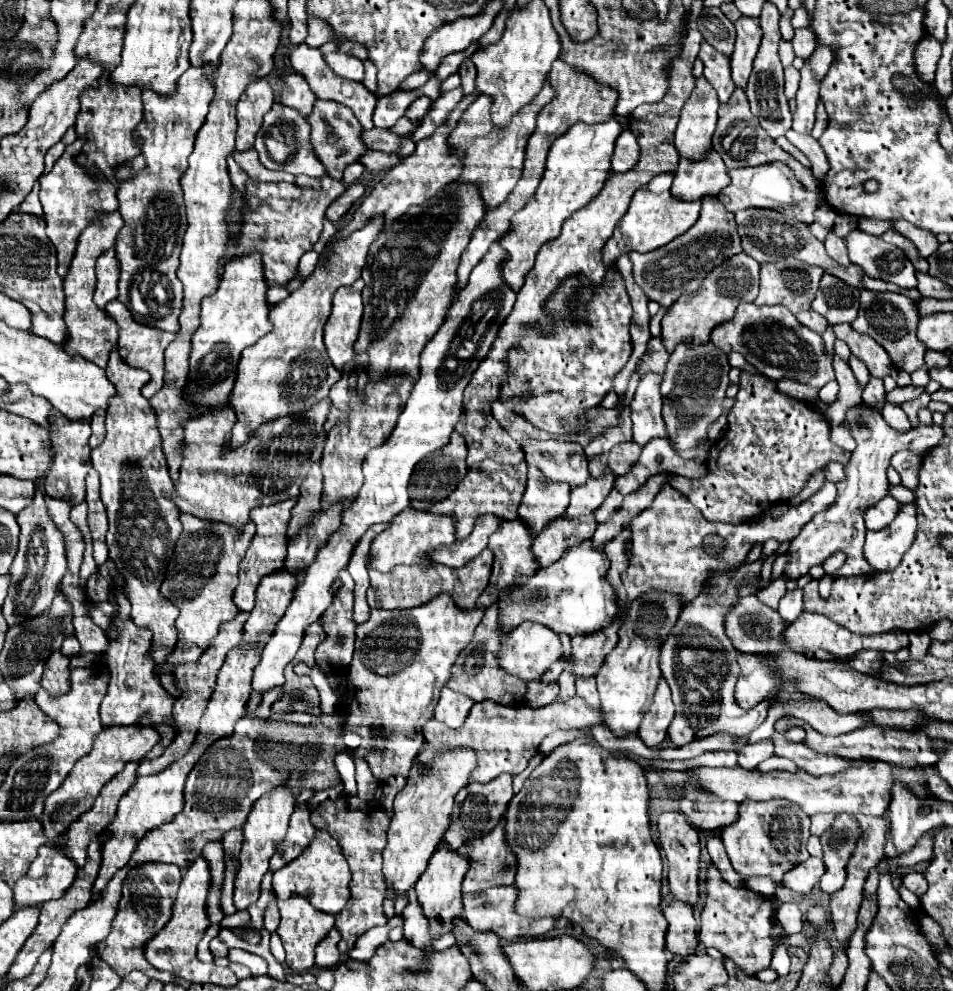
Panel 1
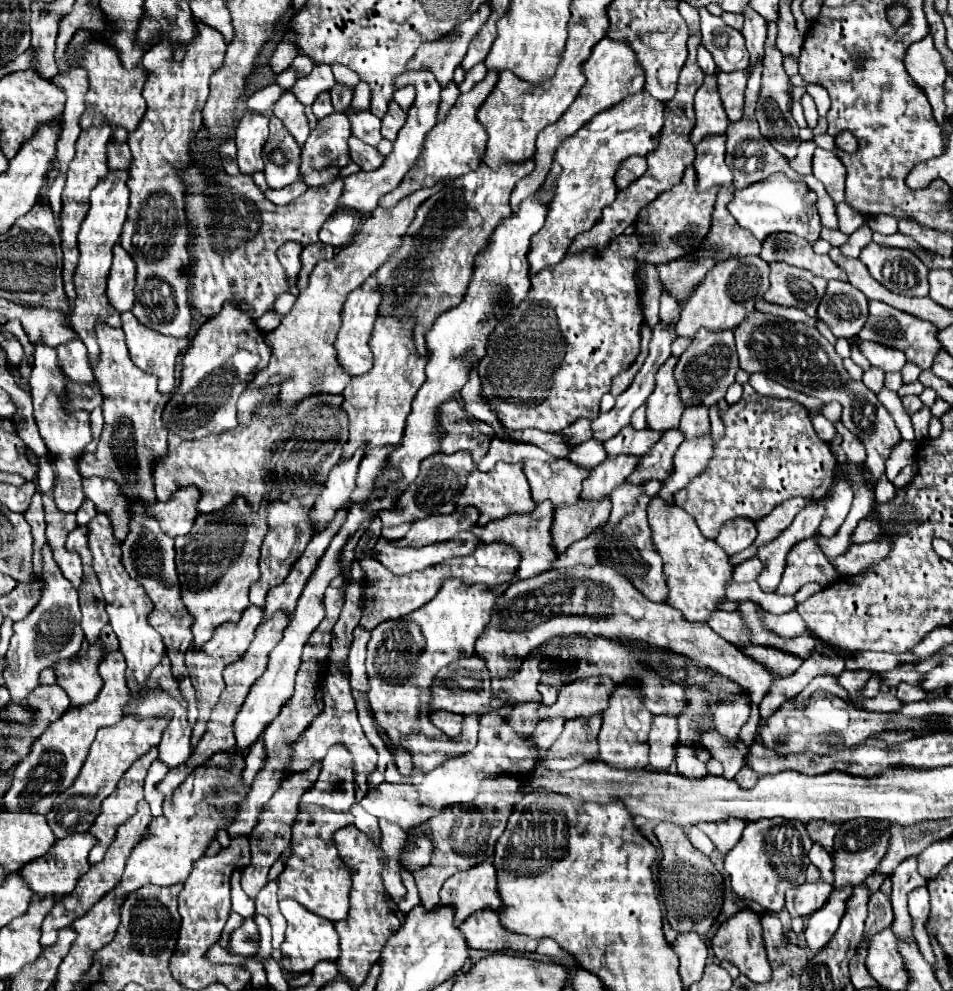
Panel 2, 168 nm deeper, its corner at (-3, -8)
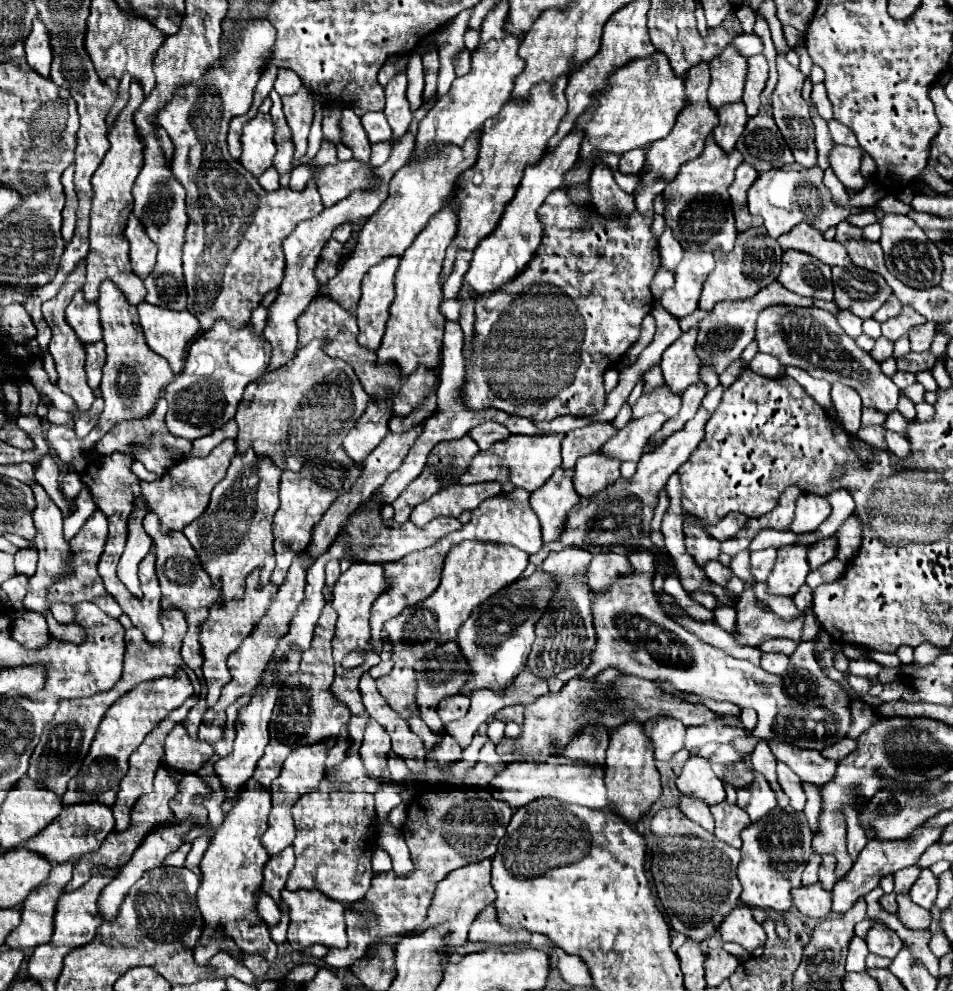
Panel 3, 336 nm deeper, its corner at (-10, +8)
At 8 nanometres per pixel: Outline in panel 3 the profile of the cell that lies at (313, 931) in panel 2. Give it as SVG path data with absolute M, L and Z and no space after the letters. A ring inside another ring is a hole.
M282 890L282 900L290 908L290 926L288 942L294 950L306 950L314 944L324 944L330 948L346 948L346 924L344 924L344 906L318 890Z

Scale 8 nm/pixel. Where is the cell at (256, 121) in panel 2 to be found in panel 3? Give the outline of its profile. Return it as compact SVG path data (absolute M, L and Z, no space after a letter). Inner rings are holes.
M256 114L244 124L242 130L242 156L240 164L256 178L272 166L276 146L274 146L274 124L270 114Z

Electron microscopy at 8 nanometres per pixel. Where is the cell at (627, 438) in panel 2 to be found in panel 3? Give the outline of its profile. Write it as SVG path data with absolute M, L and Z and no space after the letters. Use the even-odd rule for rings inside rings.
M666 384L654 388L652 392L646 392L638 398L638 402L632 406L634 410L634 418L640 418L644 414L654 414L654 412L662 412L666 416L676 416L680 410L682 398L680 394L672 392Z

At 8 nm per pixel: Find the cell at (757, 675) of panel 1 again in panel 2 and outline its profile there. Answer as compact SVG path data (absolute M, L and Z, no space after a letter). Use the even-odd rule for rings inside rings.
M741 692L737 696L731 696L729 700L725 700L723 704L717 704L713 716L715 716L715 730L723 736L727 736L731 742L737 738L741 726L749 720L753 712L753 704L749 700L747 694L741 696Z

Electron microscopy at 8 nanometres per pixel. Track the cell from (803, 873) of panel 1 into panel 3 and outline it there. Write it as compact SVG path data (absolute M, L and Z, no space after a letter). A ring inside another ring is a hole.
M812 884L808 888L800 886L792 890L792 902L810 920L824 920L832 912L832 894L820 888L820 884Z

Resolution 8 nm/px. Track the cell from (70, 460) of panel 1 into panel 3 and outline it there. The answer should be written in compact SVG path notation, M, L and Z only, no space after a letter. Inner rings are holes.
M80 260L80 262L76 264L76 268L68 274L68 278L64 280L64 284L60 286L58 294L56 294L52 300L46 300L46 302L42 304L44 318L46 318L46 322L48 322L50 330L52 330L50 354L52 354L54 362L56 362L56 370L58 370L58 376L60 376L58 388L60 388L62 392L66 392L68 396L72 396L82 412L90 410L90 406L92 406L92 402L94 402L94 394L92 394L92 388L86 384L86 372L84 372L86 352L84 352L84 342L80 342L80 338L76 336L76 332L68 326L64 310L66 310L68 302L72 300L72 296L74 296L78 290L82 290L82 286L84 286L84 278L86 278L86 268L84 268L84 266L86 266L86 260Z

